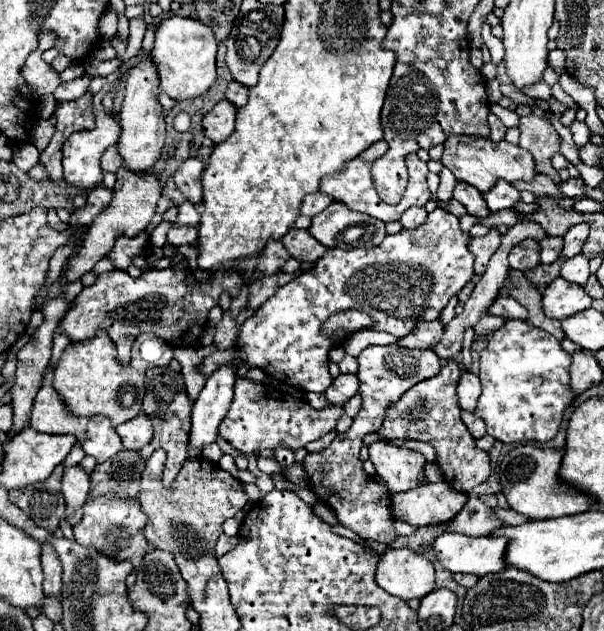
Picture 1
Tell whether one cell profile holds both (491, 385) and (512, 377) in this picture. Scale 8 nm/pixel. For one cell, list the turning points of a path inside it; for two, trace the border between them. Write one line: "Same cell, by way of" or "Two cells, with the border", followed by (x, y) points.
Same cell, by way of (501, 392)

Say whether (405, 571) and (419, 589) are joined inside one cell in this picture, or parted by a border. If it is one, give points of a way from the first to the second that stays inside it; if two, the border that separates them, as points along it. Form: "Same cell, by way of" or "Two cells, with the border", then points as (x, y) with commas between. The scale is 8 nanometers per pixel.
Same cell, by way of (410, 578)

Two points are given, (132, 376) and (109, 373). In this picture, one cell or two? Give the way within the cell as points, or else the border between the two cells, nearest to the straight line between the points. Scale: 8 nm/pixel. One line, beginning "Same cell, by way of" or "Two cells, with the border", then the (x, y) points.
Same cell, by way of (120, 378)

